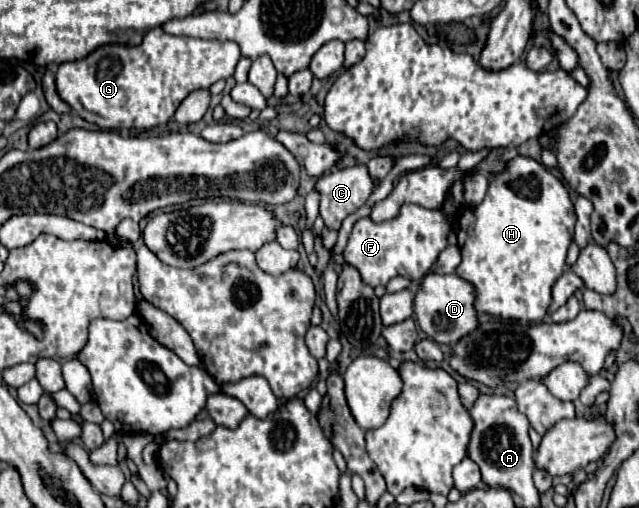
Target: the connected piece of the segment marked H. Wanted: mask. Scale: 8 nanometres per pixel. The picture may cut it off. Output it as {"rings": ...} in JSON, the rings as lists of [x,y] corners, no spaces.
{"rings":[[[517,156],[509,162],[503,174],[493,176],[485,200],[479,206],[463,208],[455,222],[455,232],[459,224],[459,248],[463,262],[457,268],[457,276],[471,282],[477,288],[475,308],[477,312],[487,312],[511,320],[539,322],[551,304],[551,286],[565,270],[567,250],[573,240],[575,208],[563,182],[553,176],[543,164]]]}

